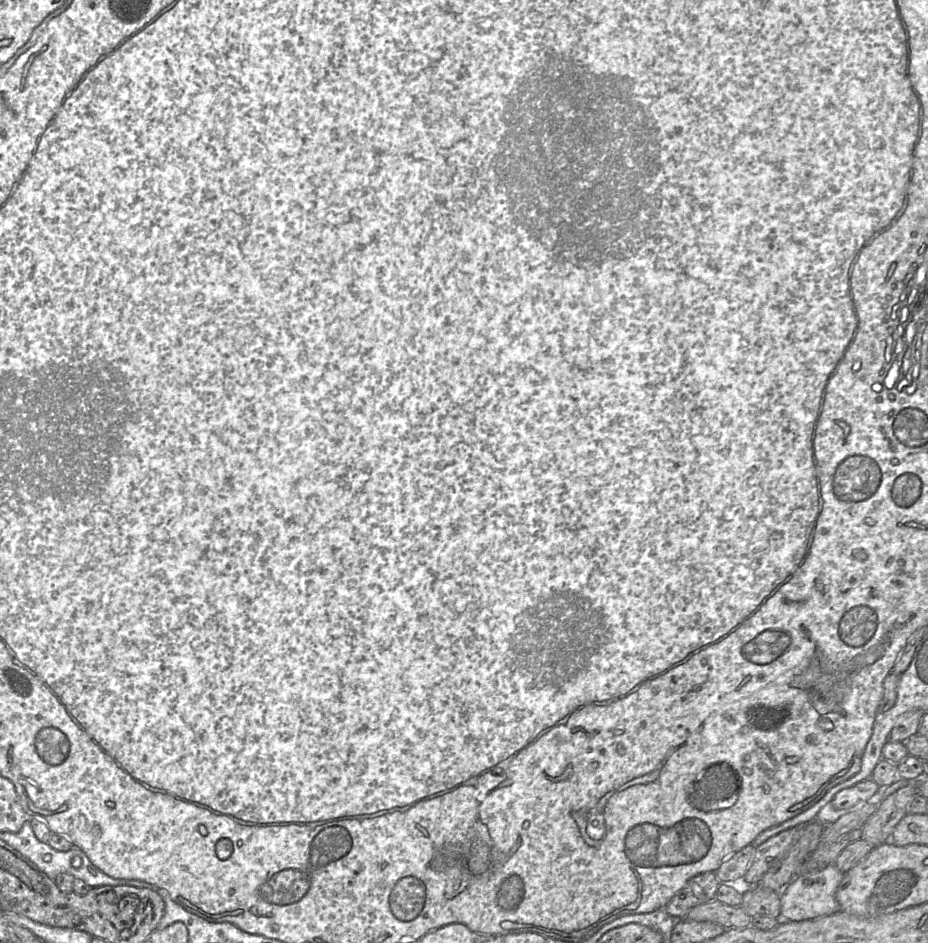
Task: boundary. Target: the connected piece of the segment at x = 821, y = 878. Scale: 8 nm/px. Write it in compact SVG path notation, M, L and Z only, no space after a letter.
M834 864L820 870L802 871L780 891L780 917L782 920L802 921L830 915L839 910L835 893L842 881L842 873Z

